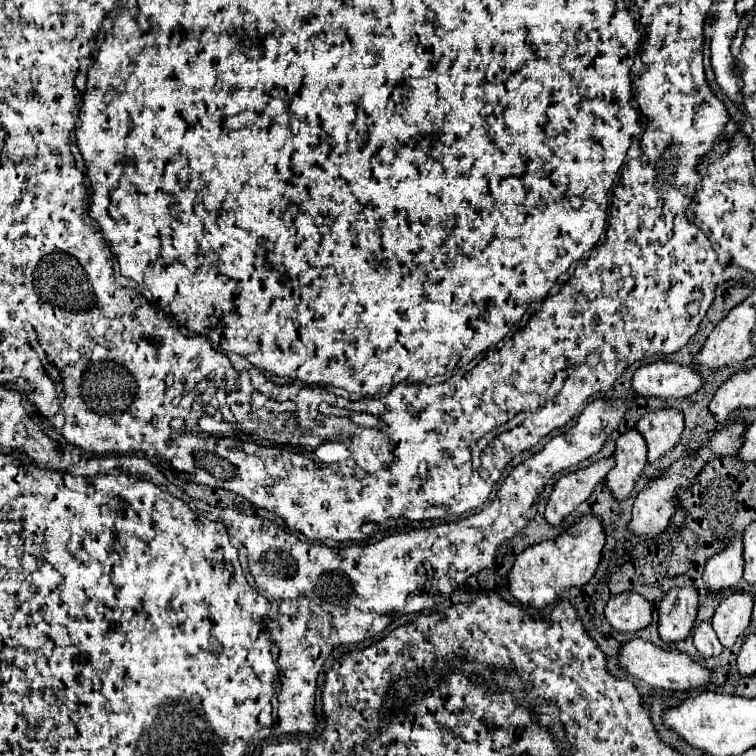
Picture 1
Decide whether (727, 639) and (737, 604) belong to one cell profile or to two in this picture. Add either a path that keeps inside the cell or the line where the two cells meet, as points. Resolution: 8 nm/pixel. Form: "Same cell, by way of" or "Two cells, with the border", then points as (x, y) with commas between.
Same cell, by way of (735, 622)

